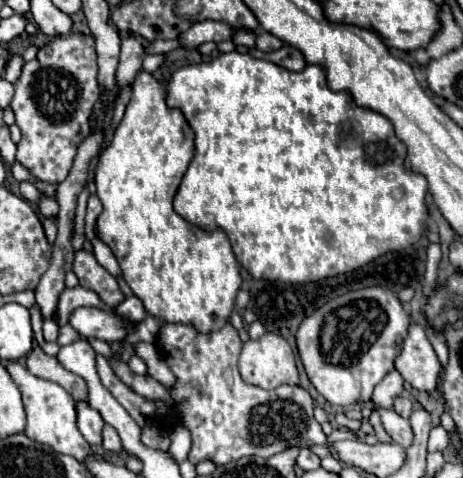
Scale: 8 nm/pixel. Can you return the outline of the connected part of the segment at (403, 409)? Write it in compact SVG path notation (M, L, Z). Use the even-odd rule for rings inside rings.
M398 396L394 400L394 410L402 416L402 418L408 418L412 414L412 400L406 398L406 396Z

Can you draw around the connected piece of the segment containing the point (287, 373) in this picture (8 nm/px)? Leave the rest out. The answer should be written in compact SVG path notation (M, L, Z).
M278 334L248 340L240 354L240 376L252 386L274 390L282 384L298 384L298 368L290 344Z

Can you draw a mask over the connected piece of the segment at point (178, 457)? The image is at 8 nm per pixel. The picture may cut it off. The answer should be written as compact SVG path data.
M176 424L176 426L170 430L170 438L172 438L172 444L170 444L170 450L168 450L168 452L174 456L176 462L184 462L184 460L188 458L188 450L190 450L190 446L192 446L188 428Z

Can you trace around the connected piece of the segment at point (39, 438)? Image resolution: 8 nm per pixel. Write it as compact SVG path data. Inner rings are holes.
M8 362L6 366L10 378L16 382L20 394L22 394L22 402L24 402L24 410L28 416L28 424L24 434L40 444L52 446L56 452L60 454L68 454L72 458L76 458L78 462L84 462L84 458L88 458L88 454L96 454L94 448L84 440L84 436L80 434L78 426L76 426L76 404L74 398L58 384L36 378L34 374L30 374L20 362Z

